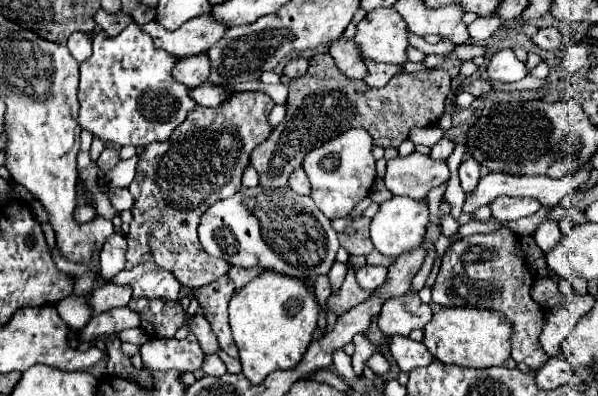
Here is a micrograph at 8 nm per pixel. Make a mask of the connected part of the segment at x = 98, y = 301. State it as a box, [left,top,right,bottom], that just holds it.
[86,284,132,314]

